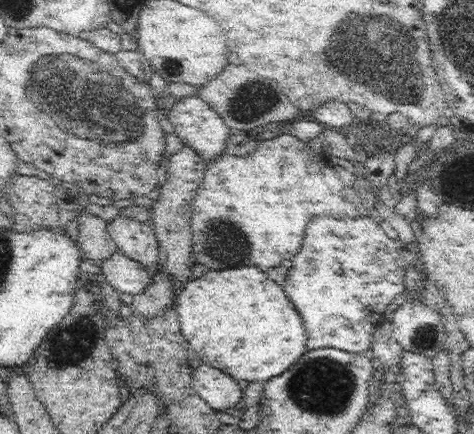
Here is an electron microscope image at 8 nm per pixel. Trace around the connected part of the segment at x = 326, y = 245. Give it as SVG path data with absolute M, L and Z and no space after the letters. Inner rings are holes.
M371 212L357 219L317 218L311 222L303 240L303 248L295 256L293 272L285 284L287 294L303 314L308 330L308 348L333 347L359 354L369 349L375 328L385 324L387 306L405 290L405 262L400 256L399 244L385 235L379 226L379 219Z

